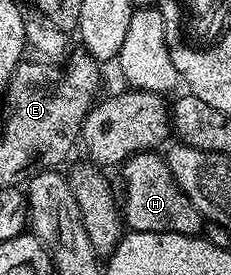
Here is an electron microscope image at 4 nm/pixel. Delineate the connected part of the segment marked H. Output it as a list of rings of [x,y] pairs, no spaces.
[[[156,150],[141,151],[120,164],[121,191],[119,189],[120,211],[124,226],[129,231],[150,231],[151,233],[179,233],[180,235],[202,234],[207,222],[205,216],[191,205],[191,201],[179,189],[173,179],[168,162],[157,156]]]

